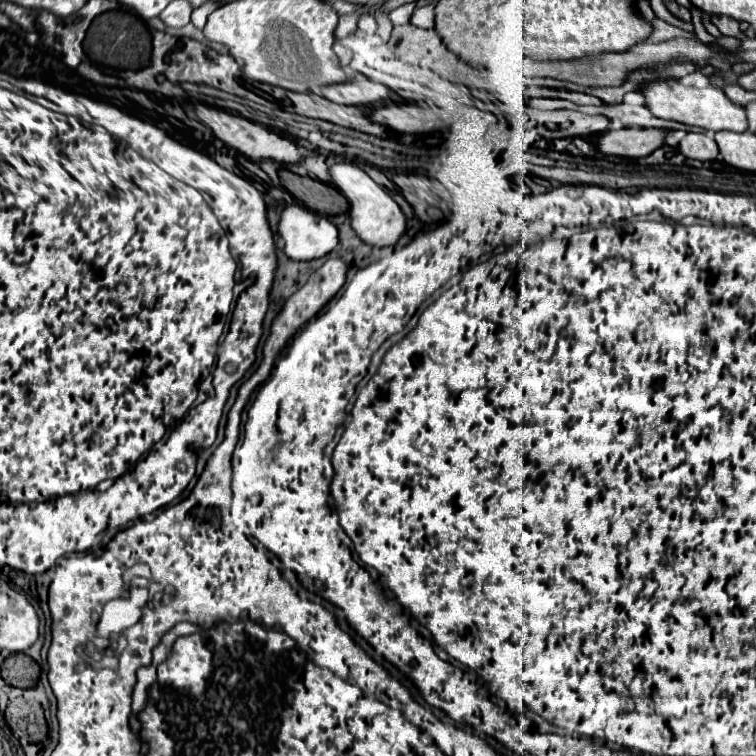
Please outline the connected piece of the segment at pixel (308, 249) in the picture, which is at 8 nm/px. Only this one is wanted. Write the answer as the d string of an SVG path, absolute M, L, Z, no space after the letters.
M303 206L283 208L279 236L285 242L285 254L299 262L323 258L339 244L339 232L335 224Z

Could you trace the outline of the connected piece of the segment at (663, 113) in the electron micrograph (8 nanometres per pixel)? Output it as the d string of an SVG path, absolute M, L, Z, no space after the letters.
M663 80L663 82L645 84L641 94L647 98L647 108L657 118L675 120L675 122L681 122L687 126L699 126L703 130L713 130L713 132L721 132L721 130L745 132L745 130L749 130L745 108L733 104L719 88L713 88L713 86L695 88L695 86L683 86L677 80Z

